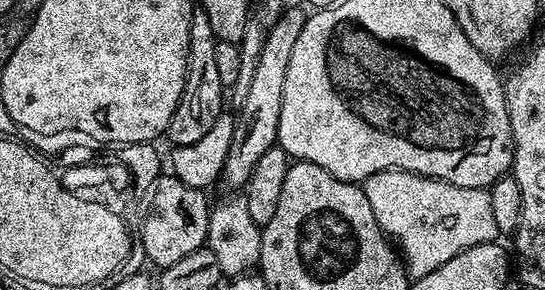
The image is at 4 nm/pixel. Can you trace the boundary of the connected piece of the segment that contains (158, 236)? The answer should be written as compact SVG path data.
M173 173L160 174L150 192L151 208L147 211L147 220L143 223L141 238L145 245L148 264L162 269L169 265L177 265L181 257L189 257L189 253L198 251L207 241L209 217L212 208L207 205L206 190L185 185Z

